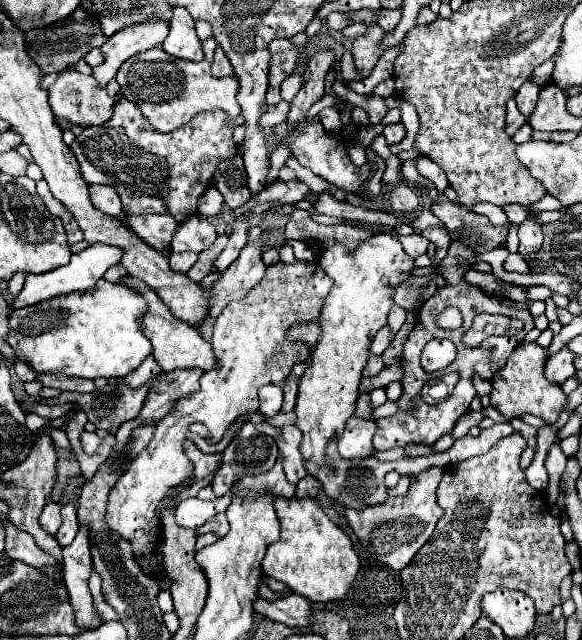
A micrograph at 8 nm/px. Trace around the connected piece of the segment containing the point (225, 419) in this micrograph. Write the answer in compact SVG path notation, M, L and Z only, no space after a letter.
M295 261L293 265L277 263L267 267L263 279L247 293L243 301L229 303L215 321L213 353L219 369L205 371L201 377L199 393L193 393L177 405L173 413L157 421L155 435L145 453L133 459L127 471L119 477L109 493L107 525L119 533L133 547L133 557L147 577L165 575L163 557L159 549L161 523L157 519L159 501L167 491L193 475L193 465L183 453L185 433L191 423L203 423L209 429L209 443L219 443L225 429L245 413L259 409L257 389L265 383L283 383L295 363L309 359L309 347L305 341L289 341L289 329L295 323L317 321L323 299L327 297L333 281L319 269L317 263Z

